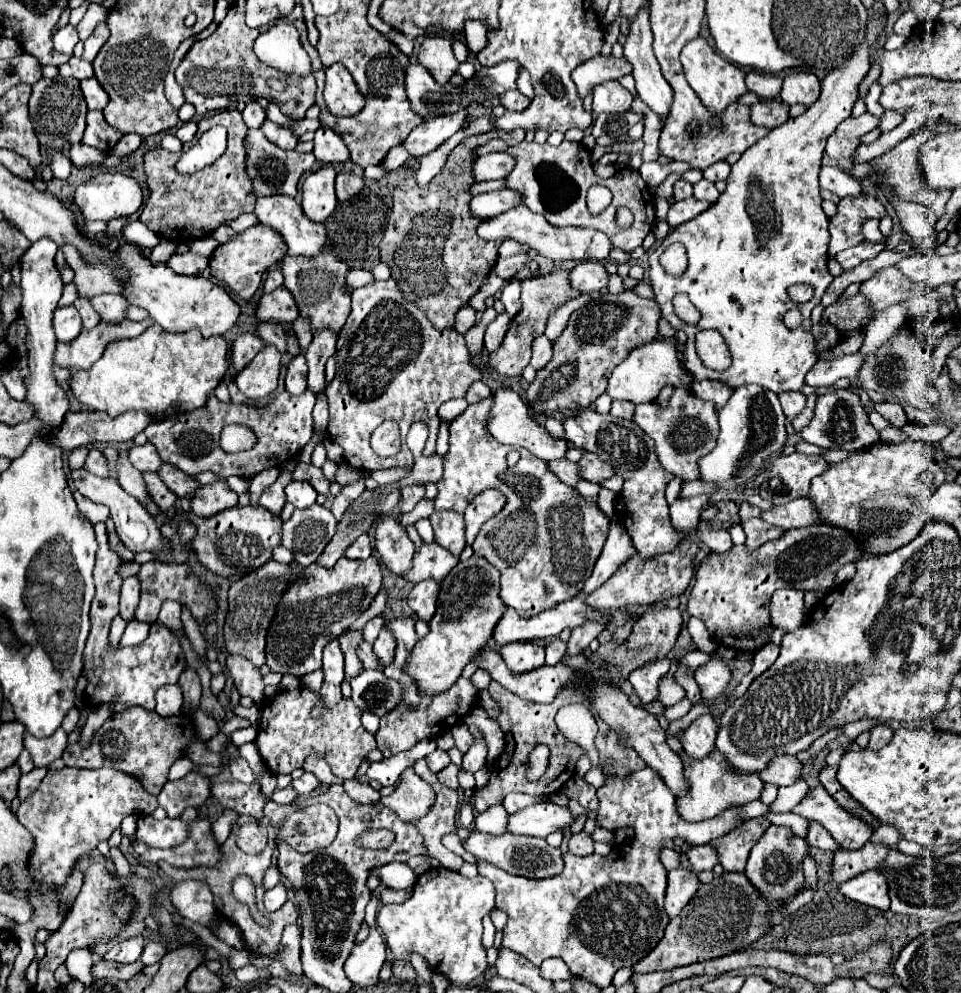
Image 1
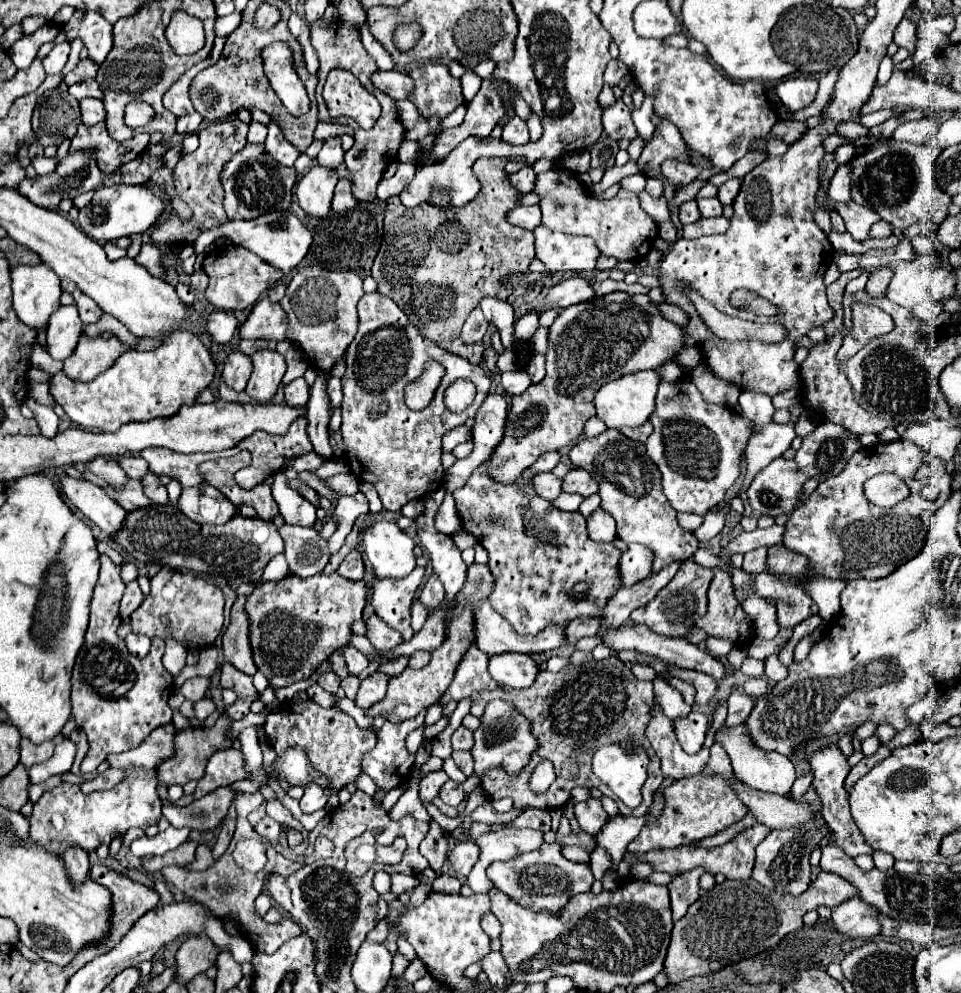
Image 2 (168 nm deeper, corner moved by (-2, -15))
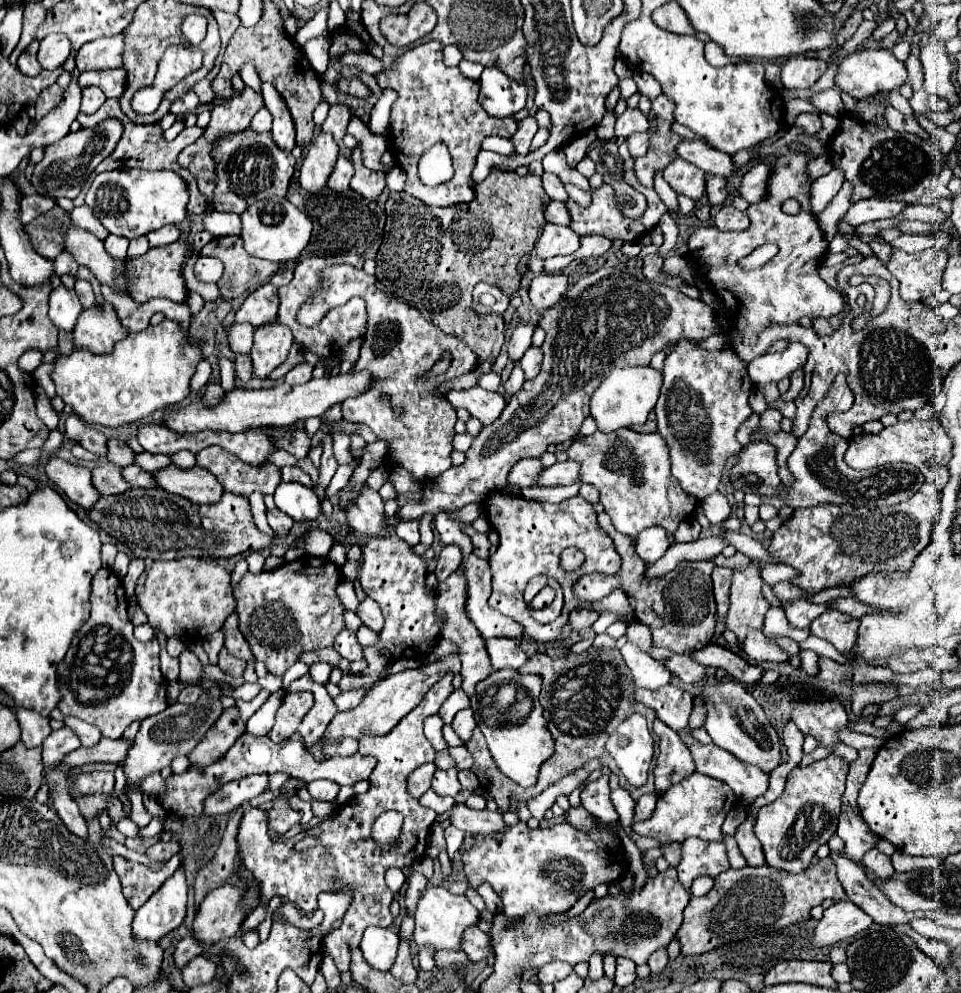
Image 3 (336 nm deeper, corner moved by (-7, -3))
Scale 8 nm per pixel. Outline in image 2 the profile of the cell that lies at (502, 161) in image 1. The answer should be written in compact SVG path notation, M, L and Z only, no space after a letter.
M523 166L519 172L509 174L509 182L511 182L519 192L523 192L523 194L533 192L533 188L535 188L535 178L537 178L537 174L533 172L531 166Z

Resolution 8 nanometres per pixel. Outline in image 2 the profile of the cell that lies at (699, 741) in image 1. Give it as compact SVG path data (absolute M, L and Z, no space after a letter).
M691 710L689 716L673 720L675 736L687 754L697 754L701 750L707 728L709 728L709 716L701 714L699 710Z

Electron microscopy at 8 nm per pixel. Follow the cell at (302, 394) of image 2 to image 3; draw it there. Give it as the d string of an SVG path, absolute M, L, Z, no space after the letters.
M298 364L296 368L292 368L288 374L286 374L286 378L284 378L284 382L286 384L306 384L306 380L310 380L312 378L312 366L310 364Z

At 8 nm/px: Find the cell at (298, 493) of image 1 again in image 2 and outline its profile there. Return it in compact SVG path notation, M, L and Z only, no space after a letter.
M283 472L275 474L273 482L273 498L279 506L279 514L287 524L295 526L313 526L315 524L315 506L309 504L303 496L287 486L287 478Z

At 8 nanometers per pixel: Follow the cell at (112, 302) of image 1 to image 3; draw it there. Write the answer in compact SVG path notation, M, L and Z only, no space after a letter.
M76 280L76 286L74 286L80 302L84 308L92 308L94 306L94 290L92 290L92 284L88 280Z

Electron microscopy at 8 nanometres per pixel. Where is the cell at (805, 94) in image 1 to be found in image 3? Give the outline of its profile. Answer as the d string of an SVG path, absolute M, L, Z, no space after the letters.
M796 56L784 62L782 66L782 84L790 90L812 88L816 80L826 72L826 62L818 58Z

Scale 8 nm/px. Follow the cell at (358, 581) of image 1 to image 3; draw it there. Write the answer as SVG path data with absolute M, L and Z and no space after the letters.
M302 556L294 562L284 562L276 570L262 574L248 572L240 580L240 584L234 588L234 598L240 614L240 632L246 636L256 660L262 660L268 672L282 676L294 662L298 662L302 652L312 652L334 644L336 636L346 628L344 606L336 594L340 582L342 582L340 568L334 566L328 558L316 558L316 556Z

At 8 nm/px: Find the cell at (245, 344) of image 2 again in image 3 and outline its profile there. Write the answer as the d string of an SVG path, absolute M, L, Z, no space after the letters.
M234 324L228 330L228 340L230 340L230 348L234 352L248 352L252 348L252 336L254 336L254 326L250 324Z

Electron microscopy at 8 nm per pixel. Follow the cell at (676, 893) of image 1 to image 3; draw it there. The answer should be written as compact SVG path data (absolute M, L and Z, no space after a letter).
M688 838L682 844L682 860L678 864L678 880L690 890L698 874L720 874L728 870L726 846L722 842L706 842L700 838Z

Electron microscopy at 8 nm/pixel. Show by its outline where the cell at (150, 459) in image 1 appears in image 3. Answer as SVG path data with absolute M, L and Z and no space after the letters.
M108 440L108 448L110 448L110 454L108 454L108 460L114 462L114 464L120 464L120 466L128 466L134 462L136 458L136 452L126 444L126 442L120 442L120 440Z

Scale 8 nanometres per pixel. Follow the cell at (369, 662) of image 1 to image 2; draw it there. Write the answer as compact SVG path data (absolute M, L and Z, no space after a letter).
M349 644L343 648L343 658L345 658L345 664L347 664L349 674L353 674L353 676L359 674L361 670L365 670L367 664L369 664L369 660L357 648L353 648Z

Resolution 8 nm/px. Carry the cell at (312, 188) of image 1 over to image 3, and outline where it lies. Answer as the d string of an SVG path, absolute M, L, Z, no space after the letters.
M320 132L314 142L306 148L304 162L300 168L300 186L310 192L318 194L326 188L328 178L338 160L338 144L332 136Z

